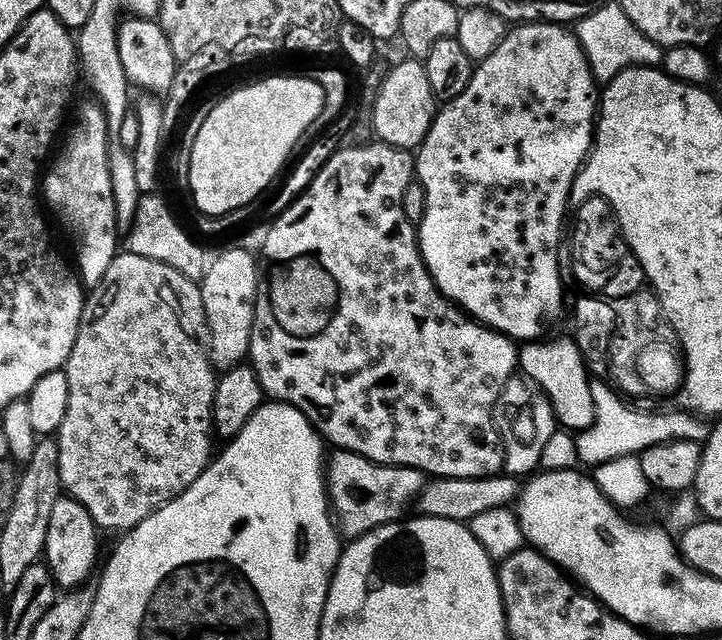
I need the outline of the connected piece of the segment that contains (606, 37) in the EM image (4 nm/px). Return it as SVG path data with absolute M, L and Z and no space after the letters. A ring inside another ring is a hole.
M605 2L598 10L586 14L575 21L574 35L582 46L584 56L597 82L607 82L627 68L647 68L656 66L662 60L661 45L654 43L630 18L626 18L626 10L618 2Z

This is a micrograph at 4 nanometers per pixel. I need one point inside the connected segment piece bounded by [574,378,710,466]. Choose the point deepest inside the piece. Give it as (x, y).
(617, 430)

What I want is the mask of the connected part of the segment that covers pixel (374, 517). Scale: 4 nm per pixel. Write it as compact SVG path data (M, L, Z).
M345 448L329 451L326 456L328 502L338 531L344 538L355 538L383 524L405 519L407 512L404 511L415 505L416 496L425 483L425 473L416 468L379 464Z

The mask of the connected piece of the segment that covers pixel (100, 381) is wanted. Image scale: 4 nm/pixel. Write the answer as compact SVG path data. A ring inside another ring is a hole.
M127 250L117 251L116 257L106 266L106 274L97 284L91 285L84 301L82 318L78 326L78 334L74 338L74 346L70 350L70 358L65 362L63 372L70 386L70 399L66 402L66 415L62 417L62 426L54 434L58 446L58 474L61 489L73 496L82 506L86 506L86 514L96 523L97 529L115 534L123 534L137 528L151 512L157 512L166 502L170 502L178 494L182 494L204 473L214 456L212 440L212 399L218 379L217 369L212 366L212 357L208 355L208 323L206 310L202 306L202 294L197 281L186 274L179 273L166 262L155 261Z

